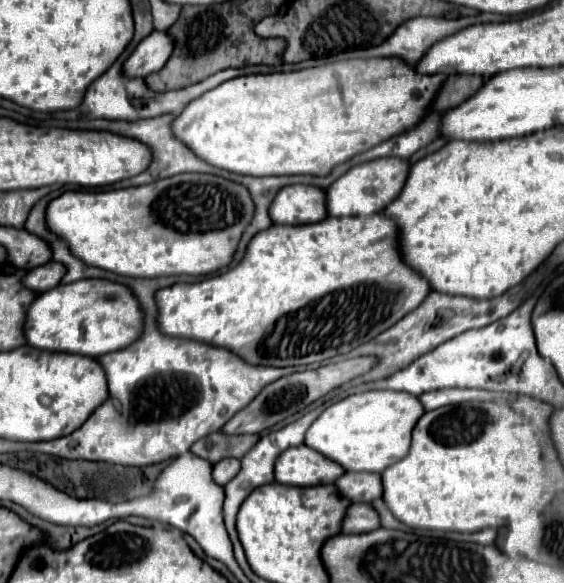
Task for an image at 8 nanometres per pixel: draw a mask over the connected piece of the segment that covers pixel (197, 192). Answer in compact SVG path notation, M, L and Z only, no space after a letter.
M178 174L178 176L170 176L164 180L156 180L154 184L144 184L144 186L136 186L136 188L118 188L118 190L108 190L108 192L64 192L62 196L58 196L56 200L50 202L48 210L46 210L46 220L48 220L48 228L56 234L60 234L74 256L78 256L80 260L84 260L90 266L98 266L122 276L132 276L132 278L156 278L156 276L172 276L172 274L188 274L188 276L204 276L210 272L216 272L224 266L228 266L236 254L236 248L240 244L242 232L248 228L250 220L254 218L254 200L250 200L250 192L246 192L246 186L226 180L222 176L214 176L214 174Z

